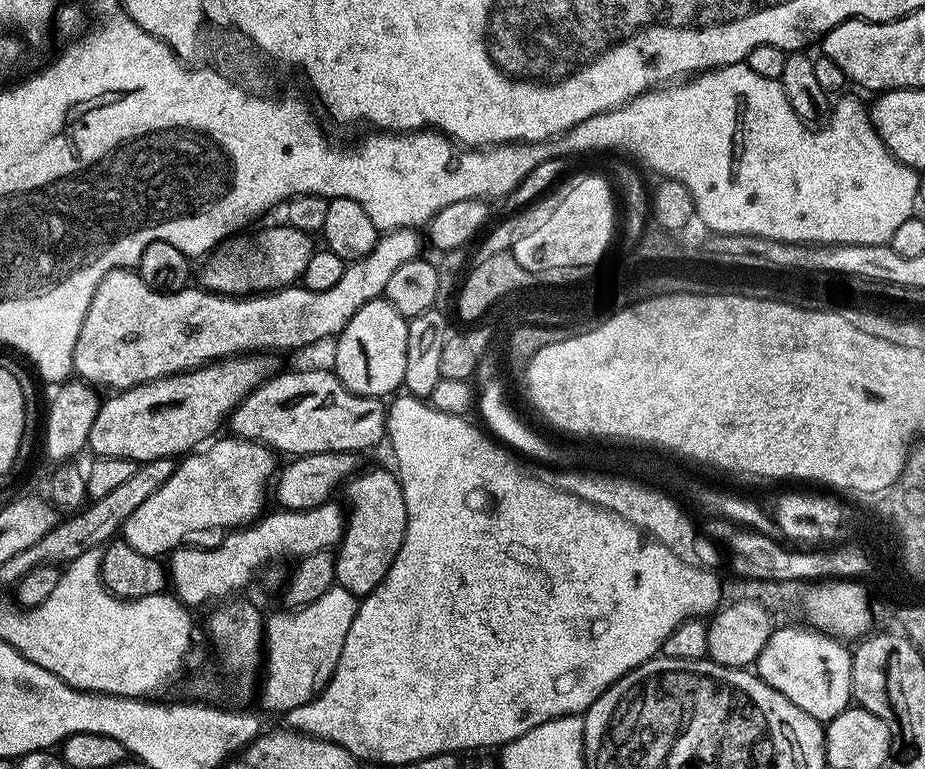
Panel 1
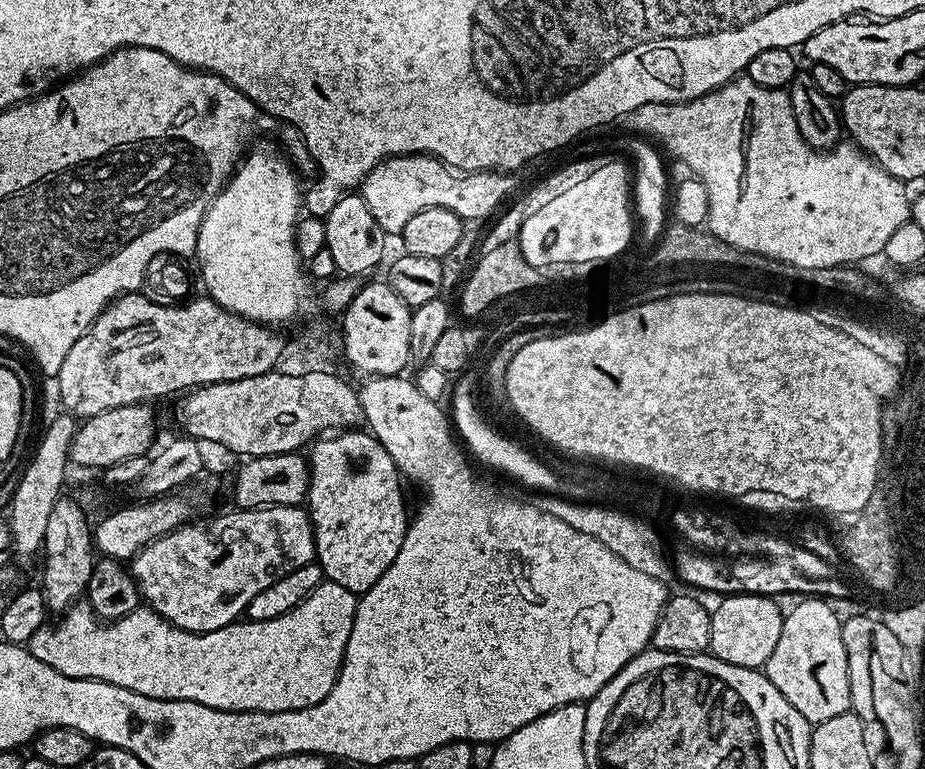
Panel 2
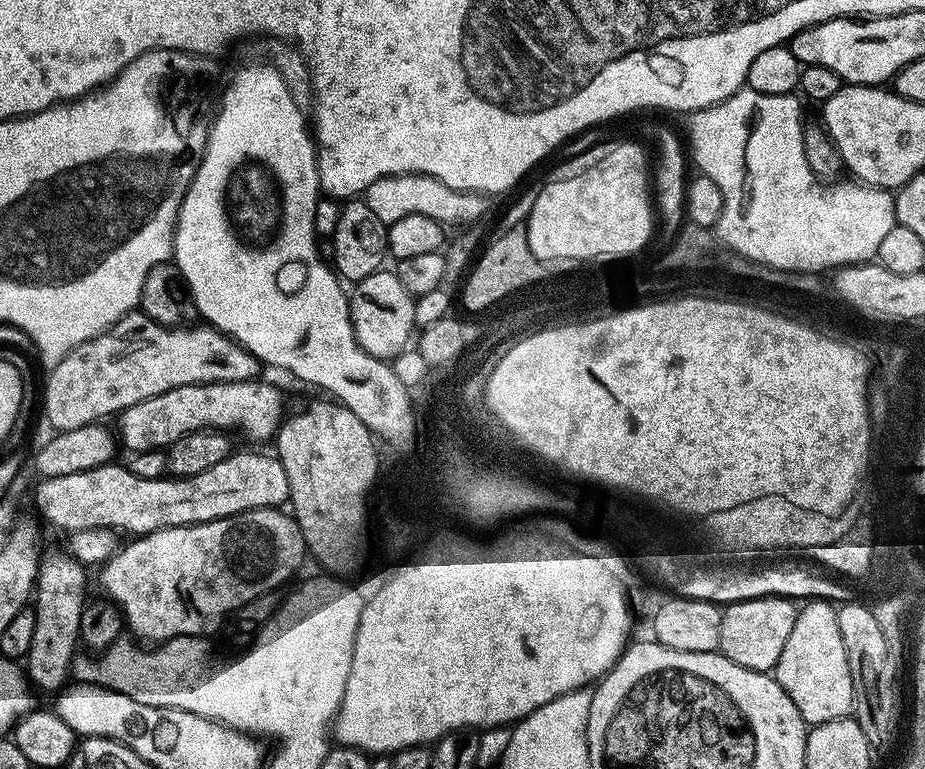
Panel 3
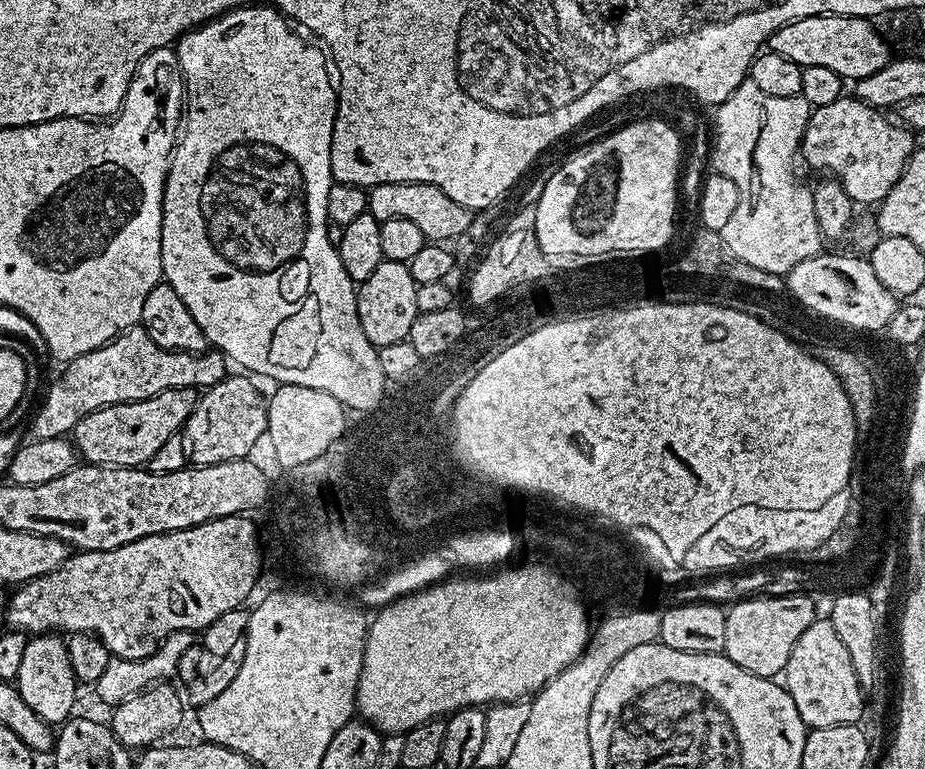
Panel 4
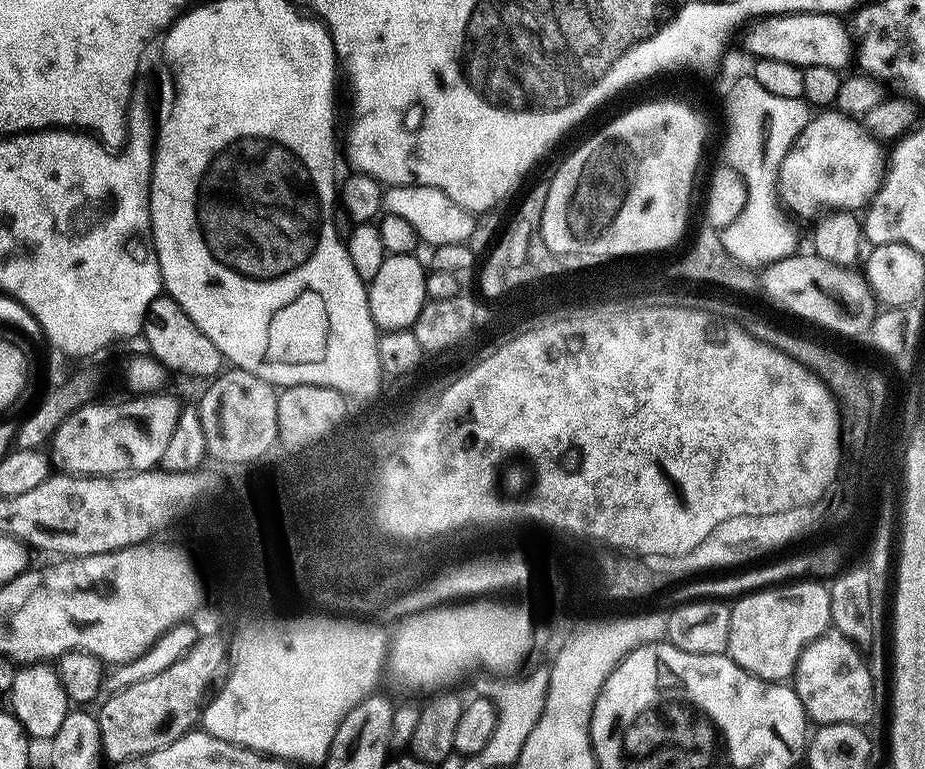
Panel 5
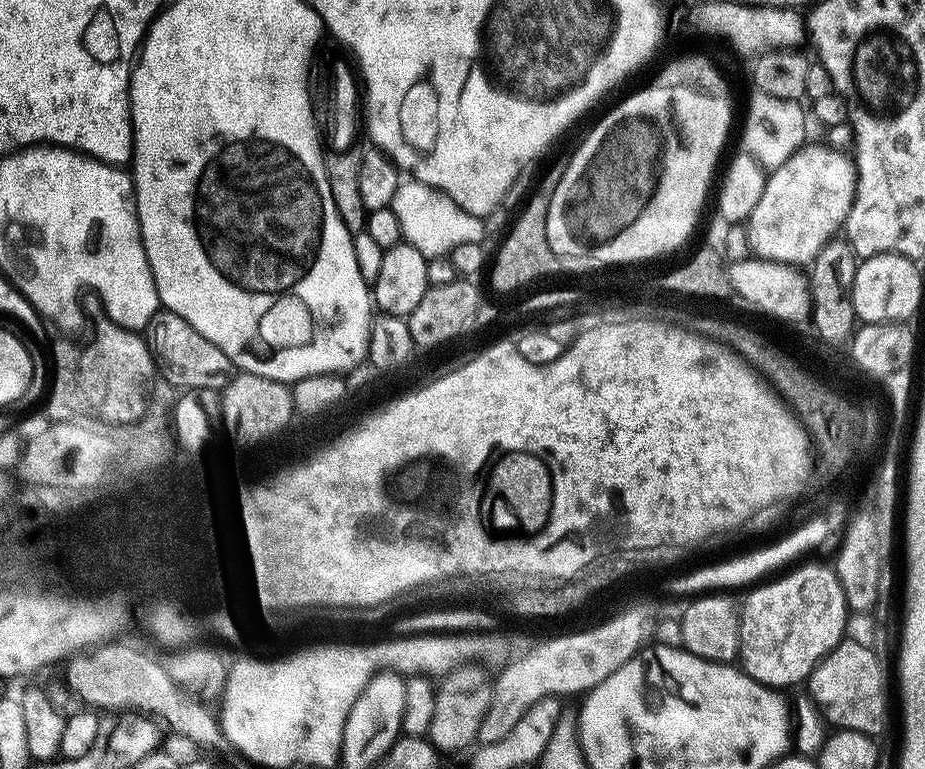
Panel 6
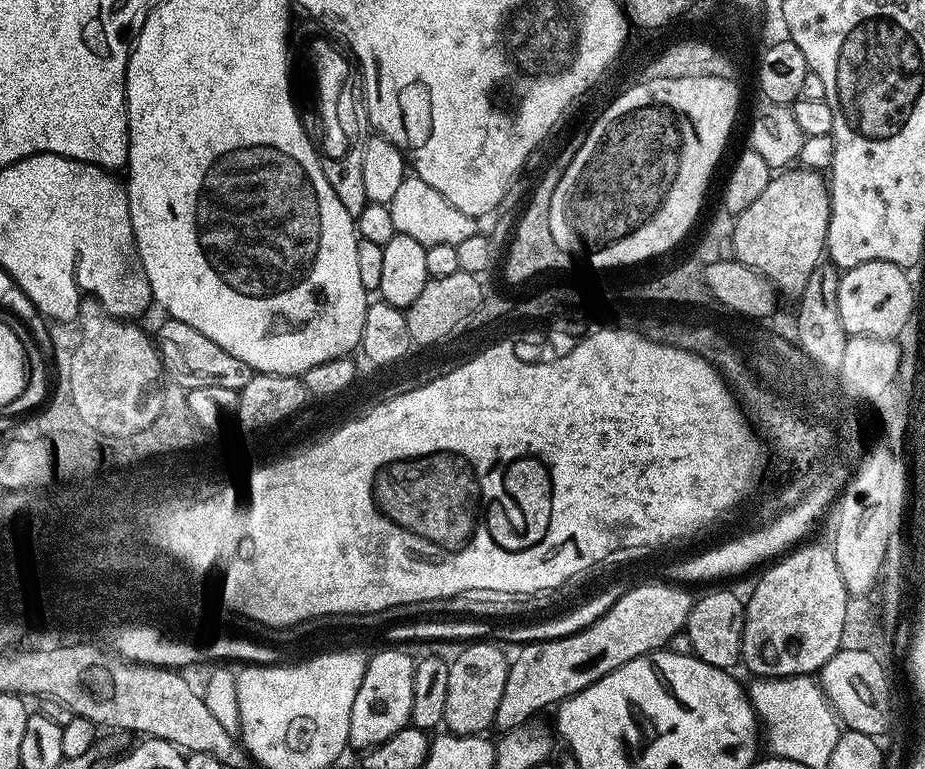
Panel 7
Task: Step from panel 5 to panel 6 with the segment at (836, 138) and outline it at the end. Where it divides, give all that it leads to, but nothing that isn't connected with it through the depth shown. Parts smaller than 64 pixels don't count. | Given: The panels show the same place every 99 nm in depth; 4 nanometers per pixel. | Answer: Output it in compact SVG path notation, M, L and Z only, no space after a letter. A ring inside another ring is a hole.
M827 143L821 144L808 144L795 149L792 156L786 158L781 164L775 165L771 169L770 175L764 181L764 189L762 190L762 198L758 198L758 206L754 206L754 210L748 216L746 226L749 233L750 248L759 259L762 260L777 260L779 264L790 264L793 266L808 266L815 260L816 255L822 250L822 246L827 244L829 240L833 239L843 229L844 221L848 219L852 203L856 197L856 183L858 181L858 168L852 160L848 157L847 151L829 146Z

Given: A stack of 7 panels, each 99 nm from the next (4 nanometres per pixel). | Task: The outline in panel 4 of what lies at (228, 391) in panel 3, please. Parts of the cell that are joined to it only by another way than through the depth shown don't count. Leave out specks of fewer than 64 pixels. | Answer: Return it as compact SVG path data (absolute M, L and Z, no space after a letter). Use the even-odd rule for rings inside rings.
M175 388L138 402L111 404L91 412L89 416L83 416L72 429L70 439L77 453L82 457L83 463L101 464L103 468L139 468L147 465L148 460L154 458L154 454L158 454L158 450L162 450L162 446L166 446L166 442L170 442L170 438L183 429L184 423L196 408L197 399L197 389Z

